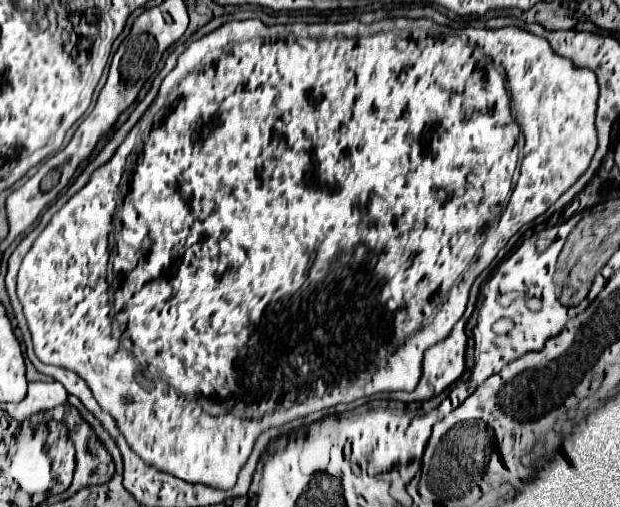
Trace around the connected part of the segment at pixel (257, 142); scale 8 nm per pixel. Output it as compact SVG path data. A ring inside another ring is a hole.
M384 18L384 20L378 20L378 22L372 22L372 24L362 24L362 22L358 22L358 20L350 20L350 22L340 22L340 24L334 24L334 22L324 22L324 24L300 24L300 22L296 22L296 24L284 24L284 26L282 26L282 24L278 24L278 26L266 26L266 24L262 24L262 22L260 22L260 20L232 20L232 22L226 22L226 24L224 24L224 26L220 26L220 28L218 28L218 30L214 30L214 32L210 32L210 34L206 34L206 36L204 36L204 38L200 38L200 40L194 40L194 42L192 42L192 44L190 44L190 46L188 46L188 48L186 48L186 50L184 50L184 52L182 52L182 54L180 54L180 58L178 58L178 64L176 64L176 68L174 68L174 70L172 70L172 72L170 72L170 74L168 74L168 76L166 76L166 78L164 78L164 82L162 82L162 88L160 88L160 94L158 94L158 100L162 100L162 96L166 96L166 102L164 102L164 104L162 104L162 106L158 106L158 112L164 112L164 114L166 114L166 116L164 116L164 114L156 114L156 112L154 112L154 118L150 118L150 122L146 122L146 130L142 130L142 138L138 138L138 142L136 142L136 136L138 136L138 134L136 134L136 126L134 126L134 128L132 128L132 130L130 130L130 134L128 134L128 136L126 136L126 140L124 140L124 142L122 142L122 144L120 144L120 146L118 146L118 150L116 150L116 152L114 152L114 156L112 156L112 158L110 158L110 160L108 160L108 162L106 162L106 164L102 164L102 166L100 166L100 168L96 168L96 170L94 170L94 172L92 172L92 176L90 176L90 180L88 180L88 182L86 182L86 186L84 186L84 188L82 188L82 190L78 190L78 192L76 192L76 194L74 194L74 196L72 196L72 198L70 198L70 200L68 200L68 202L66 202L66 204L64 204L64 206L62 206L62 208L60 208L60 210L58 210L58 212L56 212L56 214L54 214L54 216L52 216L52 220L50 220L50 222L48 222L48 226L46 226L46 228L44 228L44 230L42 230L42 232L40 232L40 236L38 236L38 238L36 238L36 240L34 240L34 244L32 244L32 248L30 248L30 252L28 252L28 254L26 254L26 256L24 256L24 260L22 260L22 266L20 266L20 272L18 272L18 298L20 298L20 302L22 302L22 306L24 306L24 314L26 314L26 320L28 320L28 328L30 328L30 334L32 334L32 342L34 342L34 352L36 352L36 356L38 356L38 358L40 358L40 360L42 360L42 362L44 362L44 364L54 364L54 366L62 366L62 368L68 368L68 370L74 370L74 372L76 372L76 374L78 374L78 376L80 376L80 378L84 378L84 380L86 380L86 384L88 384L88 386L90 386L90 390L92 390L92 394L94 394L94 398L96 398L96 400L98 400L98 404L100 404L100 406L102 406L102 408L104 408L104 410L106 410L106 412L110 412L110 414L112 414L112 416L114 416L114 418L116 418L116 424L118 424L118 428L120 428L120 432L122 432L122 434L124 434L124 438L126 438L126 442L128 442L128 444L130 444L130 446L132 446L132 450L134 450L134 452L136 452L136 454L138 454L138 456L140 456L140 458L142 458L142 460L144 460L144 462L146 462L146 464L152 464L152 466L156 466L156 468L158 468L158 470L162 470L162 472L168 472L168 474L172 474L172 476L178 476L178 478L180 478L180 480L184 480L184 482L190 482L190 484L200 484L200 482L220 482L220 480L222 480L222 488L220 488L220 490L230 490L230 488L232 488L232 486L234 486L234 484L236 484L236 476L238 476L238 472L240 472L240 468L242 468L242 466L244 466L244 464L246 464L246 460L248 460L248 456L250 456L250 452L252 452L252 446L254 446L254 442L256 442L256 438L258 438L258 436L260 436L260 432L264 432L264 430L268 430L268 428L272 428L272 426L282 426L282 424L286 424L286 422L292 422L292 420L296 420L296 418L302 418L302 416L308 416L308 414L310 414L310 412L316 412L316 410L322 410L322 408L330 408L330 406L336 406L336 404L340 404L340 402L354 402L354 400L356 400L356 398L364 398L364 396L370 396L370 394L378 394L378 392L392 392L392 390L406 390L406 392L410 392L410 390L414 390L414 386L416 386L416 384L418 384L418 378L420 378L420 376L422 376L422 356L424 356L424 352L426 352L426 348L430 348L430 346L434 346L434 344L436 344L436 342L440 342L440 340L442 340L442 338L446 338L446 336L448 336L448 334L450 334L450 330L452 330L452 326L454 326L454 324L456 324L456 322L458 322L458 320L460 320L460 318L462 318L462 314L464 314L464 310L466 310L466 306L467 306L467 302L468 302L468 290L470 290L470 286L472 286L472 282L474 282L474 278L476 278L476 276L478 276L478 274L480 274L480 272L482 272L482 270L484 270L484 268L486 268L486 266L488 266L488 264L490 264L490 262L492 262L492 260L494 260L494 258L496 258L496 254L498 254L498 250L500 250L500 248L504 248L504 246L506 246L506 242L508 242L508 240L510 240L510 238L512 238L512 236L514 236L514 234L516 234L516 232L518 232L518 228L520 228L520 226L524 226L524 224L528 224L528 222L532 222L532 220L534 220L534 218L536 218L536 216L540 216L540 214L542 214L542 212L546 212L546 210L548 210L548 208L550 208L550 206L552 206L552 204L554 204L554 202L556 202L556 200L558 200L558 198L560 198L560 196L562 196L562 194L564 194L564 192L566 192L566 190L568 190L568 188L570 188L570 186L572 186L572 184L574 184L574 182L576 182L576 180L578 180L578 178L580 178L580 176L582 176L582 174L584 174L584 170L586 170L586 168L588 168L588 166L590 166L590 158L592 158L592 154L594 154L594 150L596 150L596 126L594 126L594 110L596 110L596 100L598 100L598 82L596 82L596 76L594 76L594 72L592 72L592 70L576 70L576 68L574 68L574 66L570 66L570 62L566 62L566 58L558 58L558 56L556 56L556 54L554 54L554 50L550 50L550 44L548 44L548 42L546 42L546 40L544 40L544 38L540 38L540 36L534 36L534 34L530 34L530 32L526 32L526 30L522 30L522 28L516 28L516 26L508 26L508 28L500 28L500 30L480 30L480 28L478 28L478 30L476 30L476 28L460 28L460 30L452 30L452 28L450 28L450 26L442 26L442 24L436 24L436 22L432 22L432 20L428 20L428 18L416 18L416 20L414 20L414 18ZM490 58L498 58L498 64L500 64L500 66L502 66L502 68L504 68L504 76L506 76L506 78L508 78L508 84L510 84L510 94L508 94L508 88L506 88L506 84L504 84L504 80L502 80L502 76L500 76L500 72L498 72L498 68L490 68ZM462 94L472 94L472 96L474 96L474 102L478 102L478 108L476 108L476 110L460 110L460 112L458 112L458 102L460 102L460 106L462 106ZM164 124L176 124L176 136L172 136L172 134L170 134L170 130L164 130ZM520 126L522 126L522 134L524 134L524 160L522 160L522 164L520 164L520 178L518 178L518 182L516 182L516 186L514 186L514 190L512 190L512 176L514 176L514 170L516 170L516 164L518 164L518 146L516 146L516 144L518 144L518 136L520 136ZM128 156L130 156L130 162L128 162L128 168L130 168L130 180L128 180L128 192L126 192L126 194L124 194L124 198L122 198L122 204L120 204L120 206L119 206L119 210L118 210L118 212L117 212L117 209L116 209L116 211L115 211L115 214L114 214L114 208L116 208L116 192L118 192L118 184L120 184L120 178L122 178L122 172L124 172L124 168L126 168L126 158L128 158ZM112 214L114 214L114 217L113 217L113 225L114 225L114 242L116 242L116 248L114 248L114 260L112 260L112 268L114 268L114 276L116 276L116 280L118 280L118 284L120 284L120 288L118 288L118 302L116 302L116 306L118 306L118 308L114 308L114 319L113 319L113 321L112 321L112 324L111 324L111 330L110 330L110 310L112 310L112 306L110 306L110 296L108 296L108 294L106 294L106 266L108 266L108 258L110 258L110 248L108 248L108 234L110 234L110 230L112 230ZM499 215L500 215L500 218L498 218L498 222L496 222L496 224L494 224L494 226L490 226L490 228L488 228L488 230L486 230L486 232L484 232L484 234L483 234L483 231L482 231L482 227L483 227L483 224L486 224L486 222L490 222L490 221L493 221L493 220L495 220L495 219L496 219L496 218L497 218L497 217L498 217L498 216L499 216ZM126 350L130 350L130 358L134 358L134 362L138 362L138 366L140 366L140 370L134 370L134 376L132 376L132 378L126 378L126 362L130 362L130 360L128 360L128 354L126 354Z

